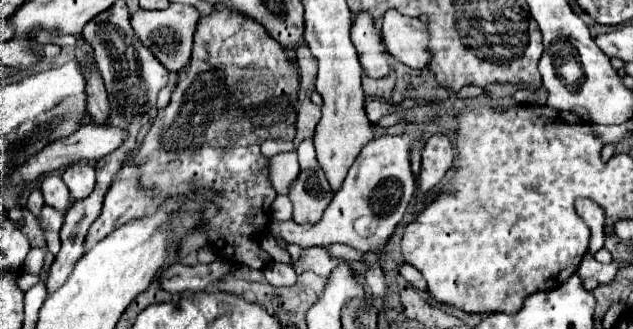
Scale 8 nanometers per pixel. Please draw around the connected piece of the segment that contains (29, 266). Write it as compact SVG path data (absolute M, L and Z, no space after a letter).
M33 248L29 252L29 256L25 258L25 270L27 272L33 272L33 274L39 274L41 272L41 266L43 266L43 258L45 258L45 248Z

